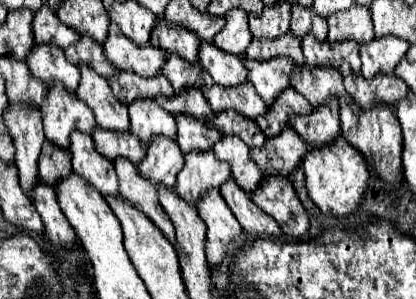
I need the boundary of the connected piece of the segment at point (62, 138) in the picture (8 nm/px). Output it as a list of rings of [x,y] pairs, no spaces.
[[[53,82],[49,86],[41,104],[41,118],[45,136],[61,148],[69,148],[69,136],[73,130],[91,134],[97,126],[91,108],[87,108],[77,94],[67,92],[61,82]]]

